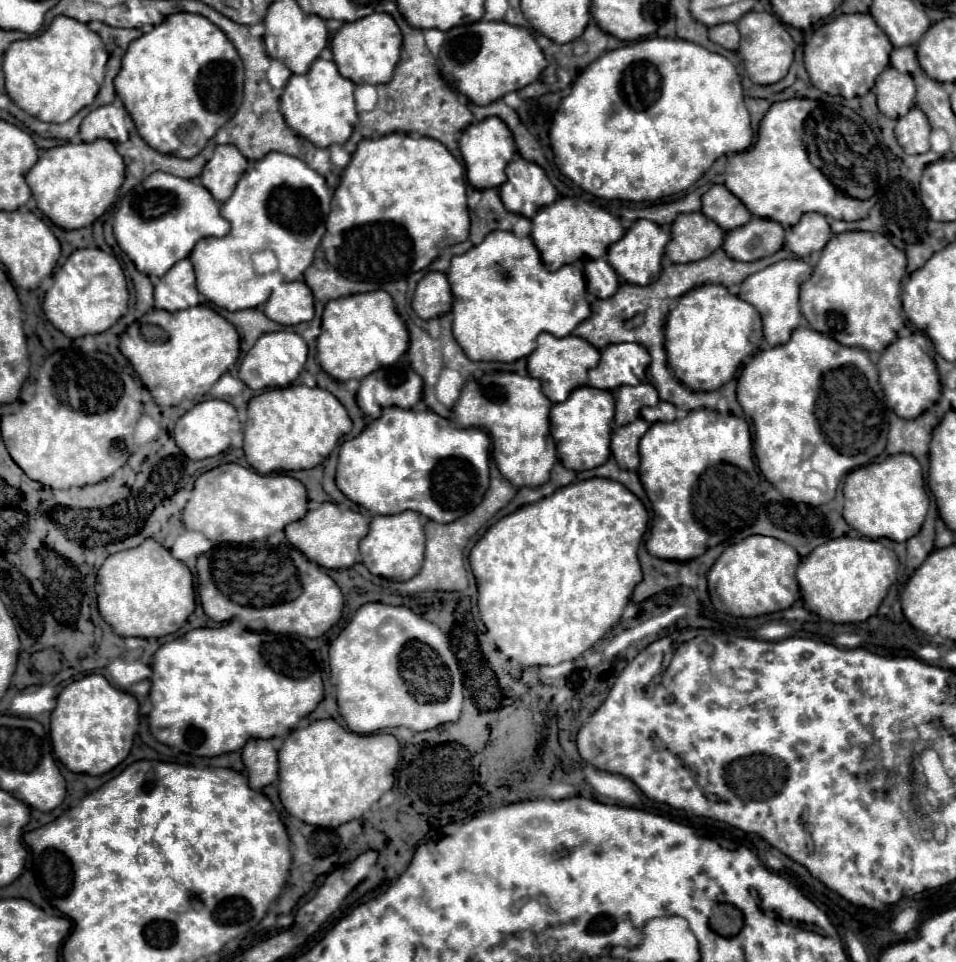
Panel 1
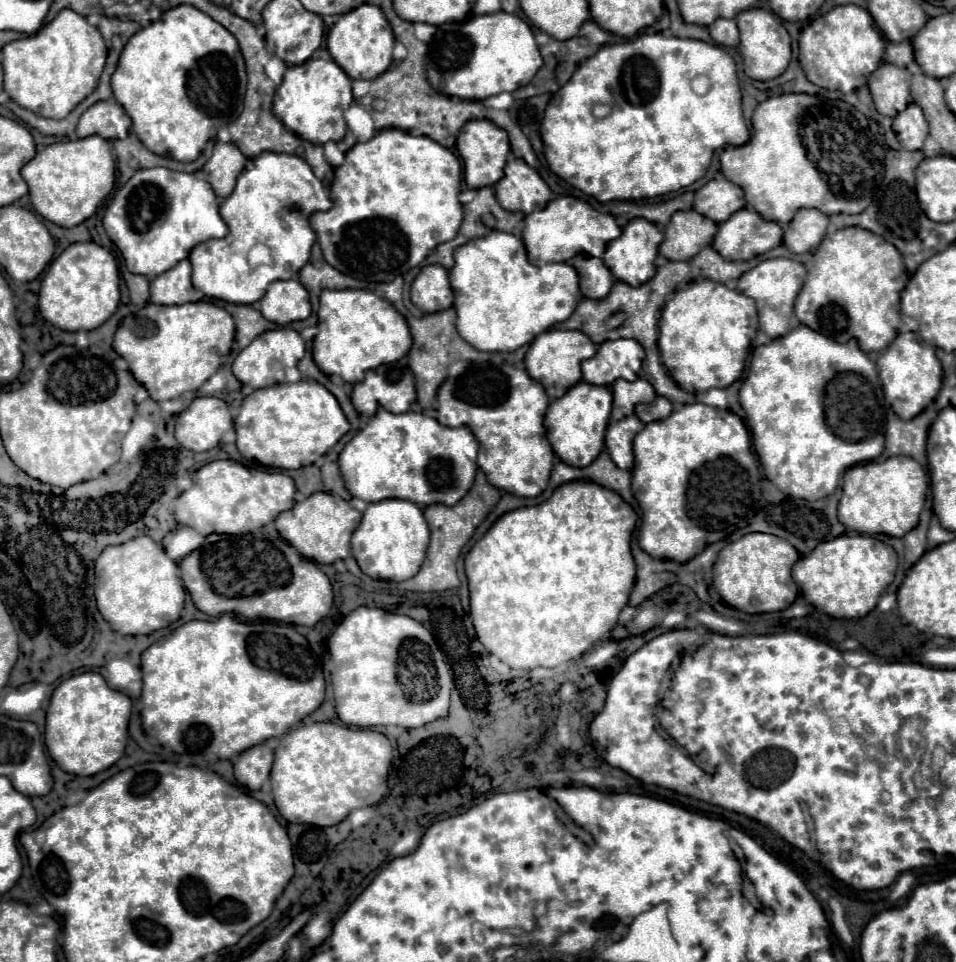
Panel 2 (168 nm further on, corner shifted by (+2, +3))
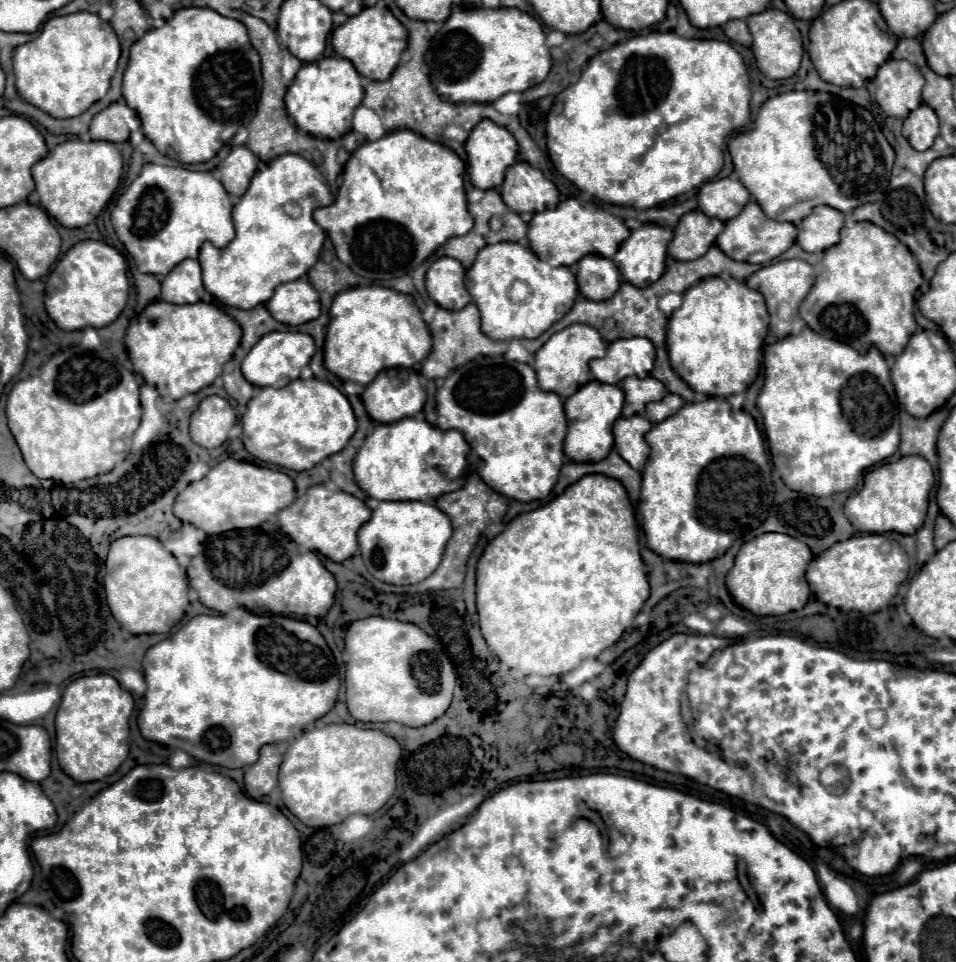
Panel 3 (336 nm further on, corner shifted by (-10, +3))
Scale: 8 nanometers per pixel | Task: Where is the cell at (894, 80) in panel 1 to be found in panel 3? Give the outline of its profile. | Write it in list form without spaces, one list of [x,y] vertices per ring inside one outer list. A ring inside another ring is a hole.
[[[905,59],[885,61],[885,65],[877,69],[873,83],[875,99],[889,117],[907,117],[913,109],[917,109],[917,105],[921,105],[925,79],[921,71]]]

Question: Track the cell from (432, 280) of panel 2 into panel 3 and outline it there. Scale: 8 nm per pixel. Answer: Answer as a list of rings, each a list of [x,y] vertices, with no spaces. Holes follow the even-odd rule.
[[[439,257],[427,271],[427,291],[435,303],[445,309],[463,309],[471,303],[471,295],[465,289],[465,269],[453,257]]]

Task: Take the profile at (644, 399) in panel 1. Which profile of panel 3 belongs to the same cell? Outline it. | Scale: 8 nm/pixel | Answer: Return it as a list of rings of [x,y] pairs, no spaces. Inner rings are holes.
[[[627,377],[619,385],[621,385],[623,393],[625,393],[625,407],[623,407],[625,417],[643,415],[647,403],[661,401],[667,395],[665,385],[661,381],[657,381],[657,379],[653,379],[653,377],[647,377],[647,379]]]

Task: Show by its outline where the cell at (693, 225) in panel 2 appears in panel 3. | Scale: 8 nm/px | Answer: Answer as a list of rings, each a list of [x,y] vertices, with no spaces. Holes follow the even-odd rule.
[[[699,209],[689,211],[679,219],[675,227],[675,237],[669,243],[669,255],[679,261],[699,259],[715,243],[721,229],[723,221],[707,217]]]

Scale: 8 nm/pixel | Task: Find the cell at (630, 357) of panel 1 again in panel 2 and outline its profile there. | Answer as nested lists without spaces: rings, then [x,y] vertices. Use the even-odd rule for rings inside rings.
[[[615,339],[599,345],[593,359],[581,363],[583,381],[593,385],[611,385],[615,379],[635,381],[641,371],[645,351],[639,341]]]

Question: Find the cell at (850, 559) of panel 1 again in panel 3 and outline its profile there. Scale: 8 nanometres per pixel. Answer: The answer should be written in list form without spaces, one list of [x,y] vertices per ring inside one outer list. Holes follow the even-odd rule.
[[[855,535],[817,555],[807,567],[807,581],[811,593],[825,605],[841,611],[875,613],[889,605],[907,573],[909,557],[897,541],[885,535]]]

